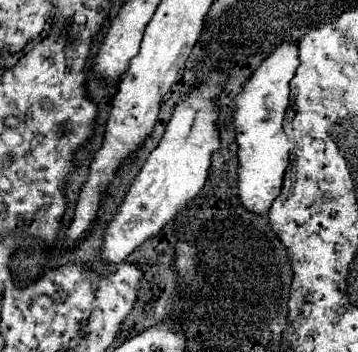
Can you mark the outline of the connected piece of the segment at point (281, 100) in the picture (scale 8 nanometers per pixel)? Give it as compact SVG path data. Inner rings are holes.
M286 41L274 47L258 69L252 71L242 91L234 97L234 129L238 145L238 201L252 213L268 213L272 201L280 195L282 179L290 163L290 143L282 131L282 119L288 107L288 83L294 77L298 59L296 41Z

